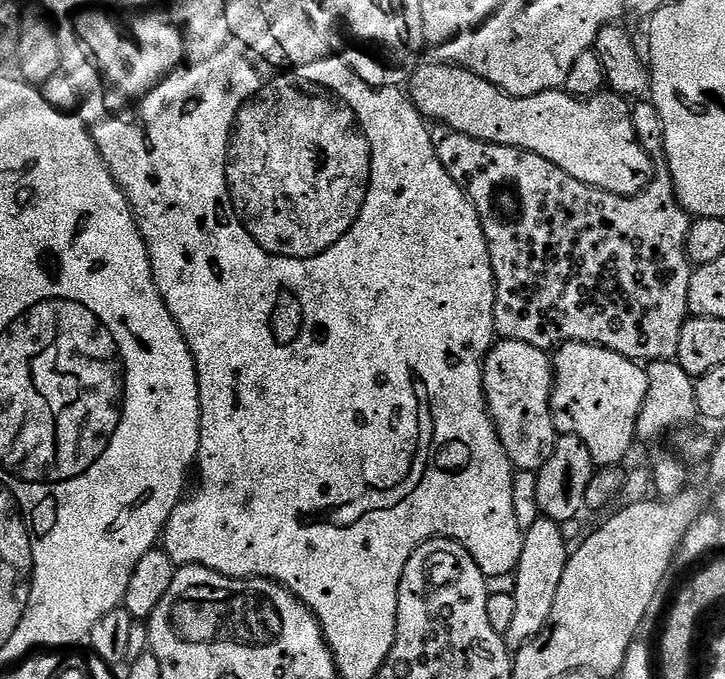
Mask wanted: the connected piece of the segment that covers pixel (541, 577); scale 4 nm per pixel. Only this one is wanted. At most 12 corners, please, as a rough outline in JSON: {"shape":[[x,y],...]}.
{"shape":[[555,520],[524,532],[515,613],[519,650],[548,625],[570,547]]}

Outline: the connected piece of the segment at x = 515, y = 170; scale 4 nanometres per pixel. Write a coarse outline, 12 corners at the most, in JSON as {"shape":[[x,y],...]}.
{"shape":[[662,118],[637,196],[533,152],[431,129],[450,178],[476,208],[499,339],[676,359],[690,217]]}

